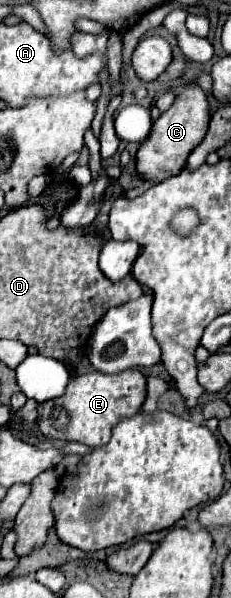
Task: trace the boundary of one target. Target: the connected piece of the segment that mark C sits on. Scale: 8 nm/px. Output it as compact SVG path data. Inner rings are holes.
M191 83L187 89L183 89L173 107L161 113L161 117L153 123L149 137L141 143L135 165L139 177L153 183L161 183L169 177L179 175L185 169L185 159L189 157L189 151L193 151L193 147L197 147L197 143L205 137L209 119L209 101L201 87L197 83Z

